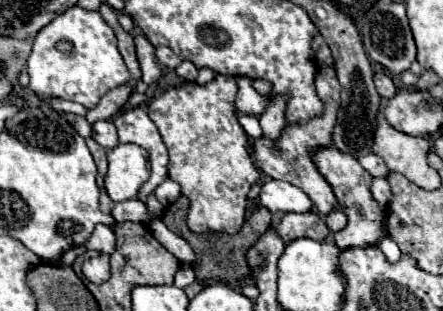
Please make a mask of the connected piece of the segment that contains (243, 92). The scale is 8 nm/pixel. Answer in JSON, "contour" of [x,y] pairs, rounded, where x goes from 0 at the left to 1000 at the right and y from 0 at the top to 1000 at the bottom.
{"contour":[[[533,248],[533,267],[537,267],[533,350],[555,370],[578,370],[578,376],[591,370],[605,318],[578,299],[578,286],[569,280],[569,254],[564,248]]]}

